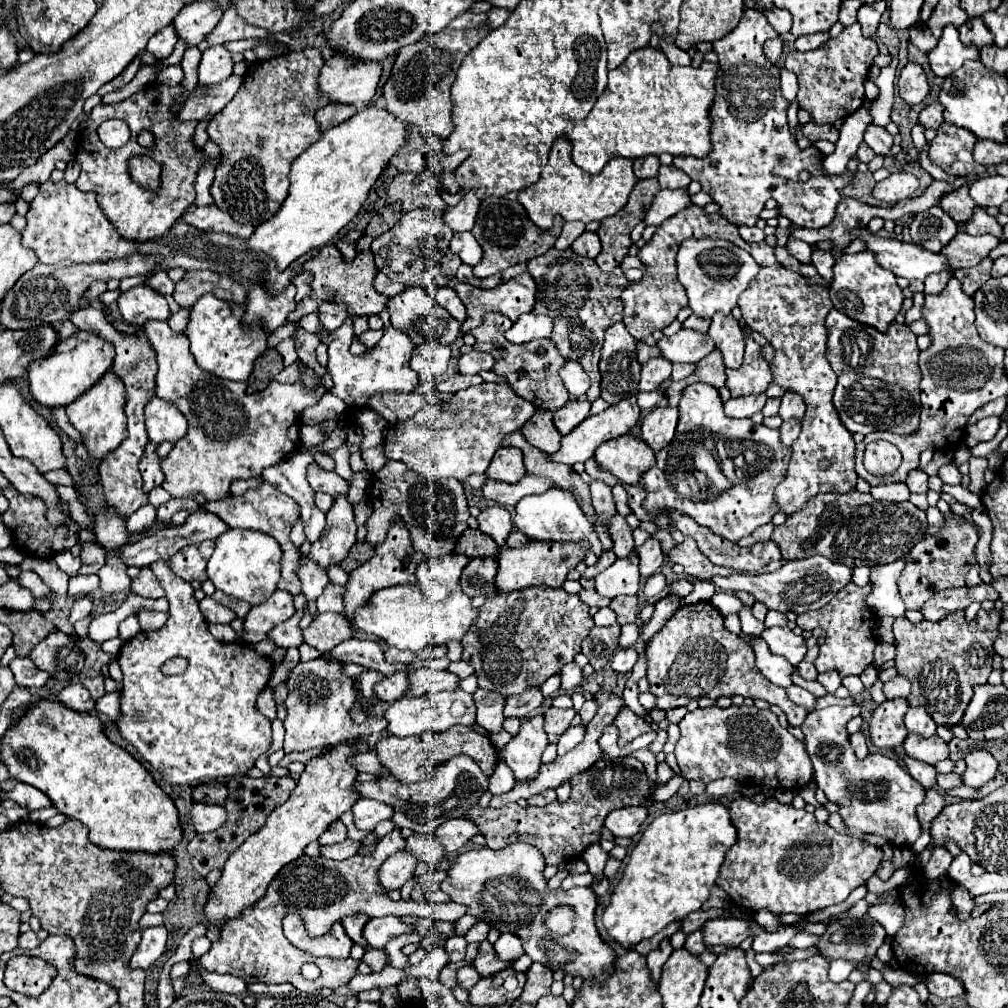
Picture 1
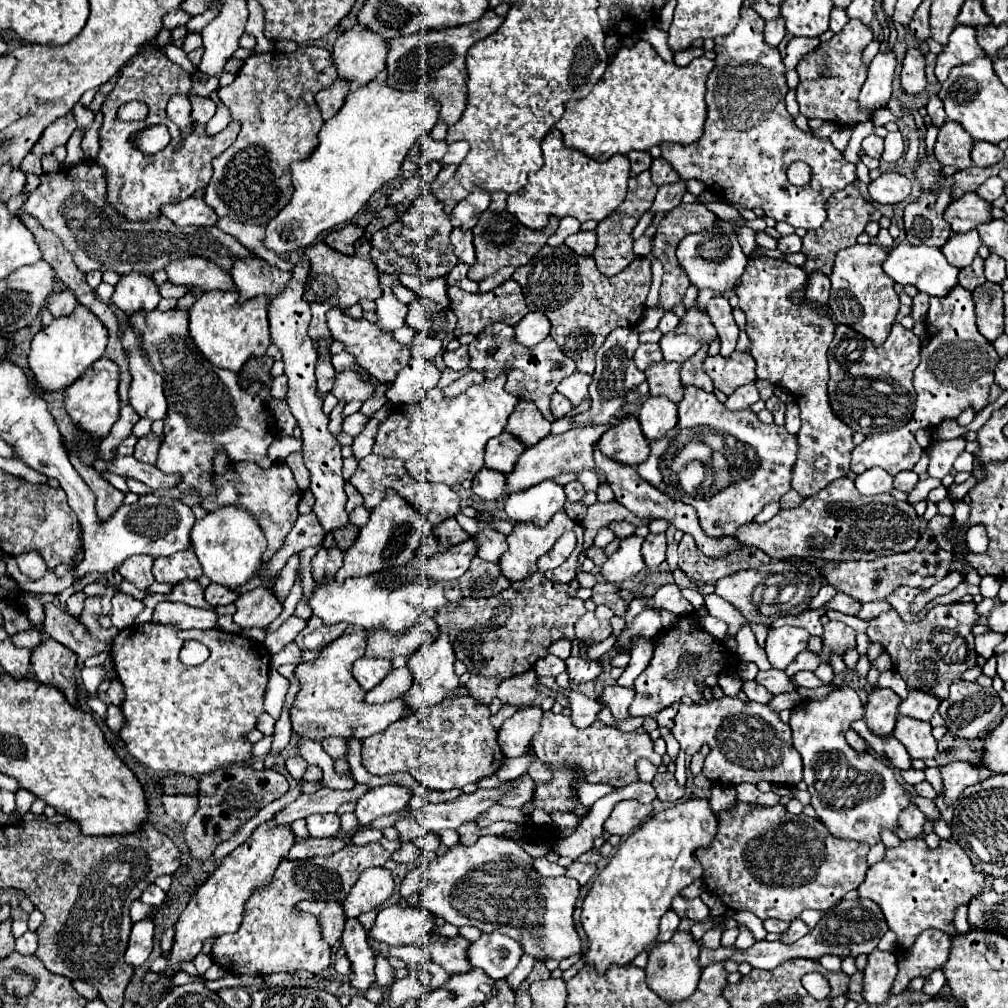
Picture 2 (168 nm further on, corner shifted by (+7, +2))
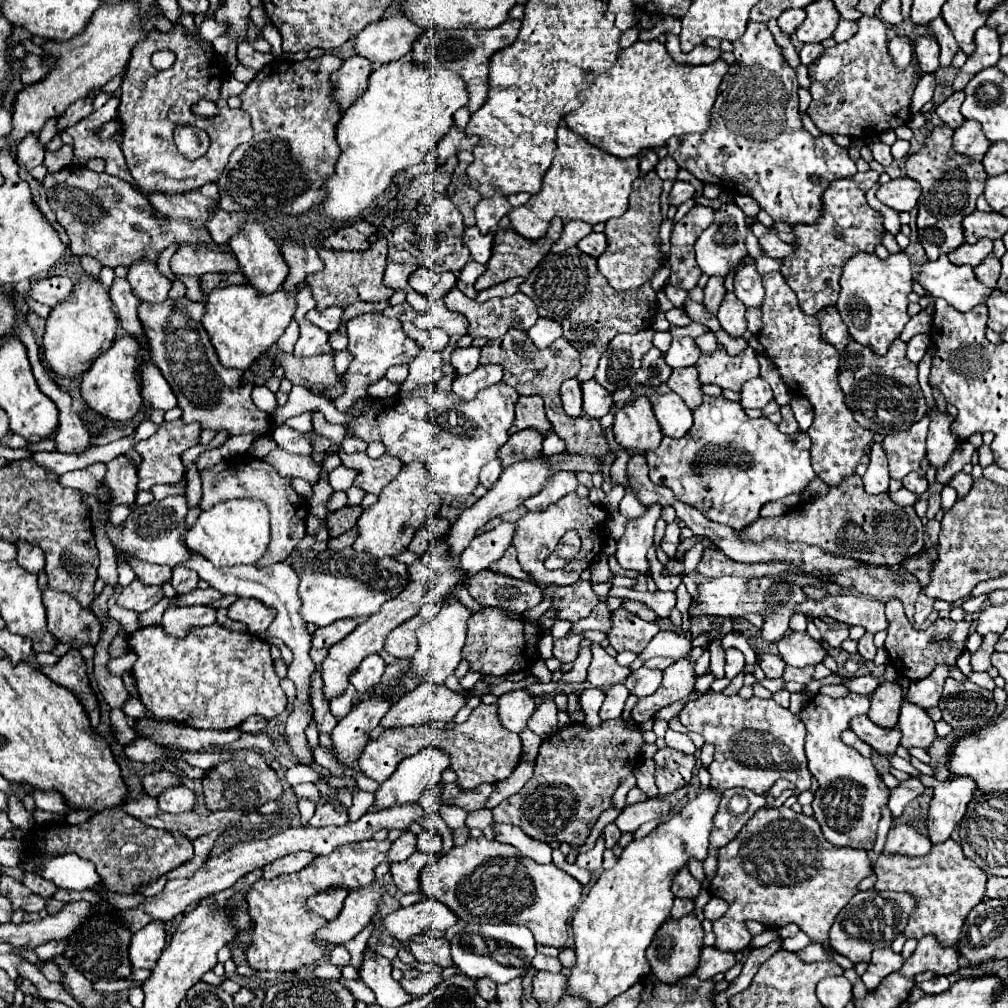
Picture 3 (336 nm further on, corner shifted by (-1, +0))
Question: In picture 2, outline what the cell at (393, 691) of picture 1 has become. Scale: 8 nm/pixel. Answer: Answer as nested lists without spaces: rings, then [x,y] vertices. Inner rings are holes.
[[[358,658],[354,662],[354,668],[352,668],[352,674],[354,678],[358,680],[358,684],[364,688],[364,690],[372,690],[374,686],[378,686],[384,676],[392,670],[392,660],[368,660],[368,658]]]

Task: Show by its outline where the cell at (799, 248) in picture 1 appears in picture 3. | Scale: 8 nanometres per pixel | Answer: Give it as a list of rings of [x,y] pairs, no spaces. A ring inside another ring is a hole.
[[[768,232],[768,234],[760,236],[758,242],[760,242],[760,250],[766,256],[770,256],[770,258],[784,258],[784,256],[788,256],[788,254],[794,252],[794,246],[782,242],[774,232]]]

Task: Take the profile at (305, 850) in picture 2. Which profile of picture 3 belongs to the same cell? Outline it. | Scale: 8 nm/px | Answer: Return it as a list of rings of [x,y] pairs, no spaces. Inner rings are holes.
[[[296,852],[296,854],[288,854],[284,858],[278,858],[276,862],[270,862],[268,866],[262,868],[262,878],[270,880],[276,878],[280,874],[290,874],[296,870],[302,870],[304,866],[308,866],[308,862],[314,860],[314,854],[306,854],[306,852]]]

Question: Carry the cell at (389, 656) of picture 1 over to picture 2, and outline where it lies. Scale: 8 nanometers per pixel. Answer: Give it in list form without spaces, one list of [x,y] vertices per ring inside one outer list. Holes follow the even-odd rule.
[[[420,624],[410,628],[404,636],[394,636],[384,630],[370,630],[368,632],[368,646],[364,652],[364,658],[396,658],[398,654],[402,656],[412,656],[420,646],[426,646],[432,642],[428,632],[422,630]]]

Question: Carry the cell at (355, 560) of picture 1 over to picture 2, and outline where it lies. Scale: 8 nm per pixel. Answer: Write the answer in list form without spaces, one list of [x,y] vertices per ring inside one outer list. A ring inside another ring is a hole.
[[[346,524],[344,528],[324,536],[324,548],[340,548],[346,552],[354,544],[356,536],[358,536],[358,528],[352,524]]]

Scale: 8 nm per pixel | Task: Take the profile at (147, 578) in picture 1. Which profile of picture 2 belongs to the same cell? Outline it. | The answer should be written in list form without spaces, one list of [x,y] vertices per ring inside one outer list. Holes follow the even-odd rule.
[[[130,556],[122,566],[120,566],[120,574],[124,580],[132,582],[136,588],[146,590],[154,584],[154,576],[152,576],[152,562],[154,558],[150,556]]]

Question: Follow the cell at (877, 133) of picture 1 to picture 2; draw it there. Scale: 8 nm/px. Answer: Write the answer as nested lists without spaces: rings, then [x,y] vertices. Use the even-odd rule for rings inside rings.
[[[870,134],[868,138],[864,138],[862,142],[862,150],[872,156],[872,158],[880,158],[882,152],[884,152],[884,138],[876,136],[876,134]]]

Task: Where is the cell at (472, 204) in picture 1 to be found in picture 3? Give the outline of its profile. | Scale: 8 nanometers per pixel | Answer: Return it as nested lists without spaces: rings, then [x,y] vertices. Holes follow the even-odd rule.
[[[494,194],[492,198],[482,198],[476,206],[476,226],[482,234],[488,234],[498,228],[500,218],[510,210],[510,202],[504,194]]]

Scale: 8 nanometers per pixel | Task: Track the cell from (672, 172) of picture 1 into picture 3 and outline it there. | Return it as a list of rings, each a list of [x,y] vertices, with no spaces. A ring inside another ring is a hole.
[[[666,156],[666,158],[662,158],[658,164],[656,164],[656,174],[662,178],[662,180],[676,180],[676,174],[678,174],[678,164],[670,158],[670,156]]]

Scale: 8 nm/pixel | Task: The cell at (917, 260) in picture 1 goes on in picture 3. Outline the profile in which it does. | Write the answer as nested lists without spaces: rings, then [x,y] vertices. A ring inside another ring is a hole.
[[[946,254],[934,262],[926,262],[918,282],[930,296],[944,298],[960,312],[968,312],[974,306],[986,302],[986,298],[994,292],[994,288],[988,288],[976,280],[970,266],[950,264]]]

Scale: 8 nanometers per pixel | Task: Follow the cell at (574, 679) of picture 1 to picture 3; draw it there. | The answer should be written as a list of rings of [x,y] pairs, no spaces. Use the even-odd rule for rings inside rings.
[[[592,644],[592,664],[588,668],[588,682],[596,688],[610,688],[612,684],[624,682],[624,678],[628,678],[628,674],[632,674],[630,666],[620,666],[616,662],[616,658],[608,656],[604,652],[602,646]]]

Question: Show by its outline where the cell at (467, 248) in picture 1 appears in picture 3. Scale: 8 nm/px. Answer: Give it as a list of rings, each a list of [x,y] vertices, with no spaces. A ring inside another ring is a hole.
[[[476,226],[466,228],[464,232],[464,246],[470,248],[472,260],[486,264],[492,256],[492,242],[494,242],[494,232],[490,234],[480,234],[480,230]]]

